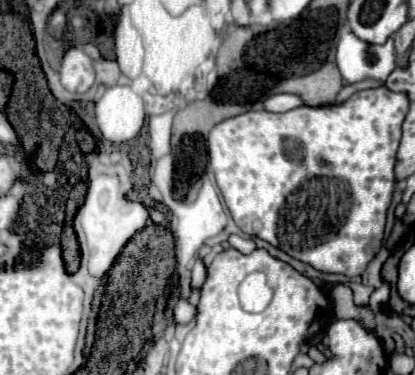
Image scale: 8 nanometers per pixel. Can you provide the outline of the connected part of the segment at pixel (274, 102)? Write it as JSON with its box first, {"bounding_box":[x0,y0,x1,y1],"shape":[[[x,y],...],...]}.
{"bounding_box":[265,94,301,112],"shape":[[[273,94],[269,98],[265,98],[265,110],[269,112],[287,112],[295,106],[301,106],[301,98],[295,94]]]}

